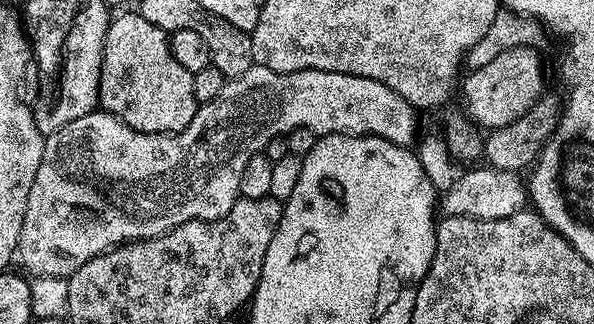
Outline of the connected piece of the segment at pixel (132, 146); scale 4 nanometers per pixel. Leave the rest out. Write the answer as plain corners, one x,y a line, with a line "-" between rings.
253,64
243,75
226,80
223,91
213,101
206,101
198,104
195,119
187,123
187,127
181,133
140,133
127,123
123,123
115,115
104,111
94,111
59,127
59,131
48,134
45,139
45,150
43,151
43,163
39,163
39,171
35,171
35,183
31,183
31,195
27,195
27,215
23,215
23,231
19,235
17,253
19,261
26,265
28,271
35,277
63,277
68,279
72,273
79,271
83,263
95,259
101,253
106,253
109,249
115,249
118,245
124,245
130,241
142,241
148,237
157,237
160,233
171,231
188,221
214,221
231,207
235,207
237,198
241,196
239,191
239,179
243,179
243,171
247,168
247,163
271,143
271,139
295,131
299,127
308,127
313,133
322,137
332,133
346,133
352,137
382,137
396,145
410,146
417,133
418,110
413,108
407,99
383,83
375,79
367,79
363,75
347,75
339,71
315,71
314,69
300,69
294,73
280,73
271,71
266,65

